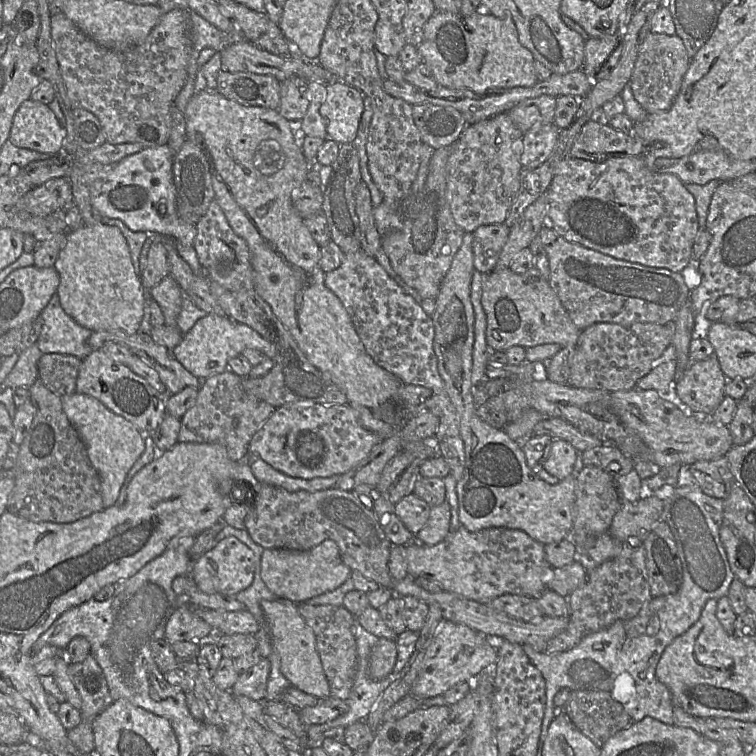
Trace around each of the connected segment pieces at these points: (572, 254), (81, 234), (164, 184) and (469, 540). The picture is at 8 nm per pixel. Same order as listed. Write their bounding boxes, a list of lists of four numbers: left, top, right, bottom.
[[538,224,690,330],[53,222,146,332],[90,144,196,247],[406,526,554,605]]

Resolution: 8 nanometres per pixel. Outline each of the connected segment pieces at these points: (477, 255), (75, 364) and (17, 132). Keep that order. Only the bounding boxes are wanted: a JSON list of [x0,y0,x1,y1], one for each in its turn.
[[472,223,510,273],[38,353,81,396],[8,98,65,155]]

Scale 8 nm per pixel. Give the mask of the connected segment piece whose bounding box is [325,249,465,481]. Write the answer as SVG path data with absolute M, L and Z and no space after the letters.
M363 249L346 253L338 268L325 273L325 285L340 299L367 353L379 366L393 374L402 384L420 385L432 391L432 396L426 402L426 409L439 418L439 426L434 435L438 443L438 454L449 464L454 479L460 480L465 468L464 443L460 435L458 414L438 372L437 357L433 348L435 331L432 317L385 271L374 256L367 254Z

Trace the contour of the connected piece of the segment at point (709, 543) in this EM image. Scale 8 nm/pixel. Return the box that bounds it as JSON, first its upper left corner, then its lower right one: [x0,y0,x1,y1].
[522,478,735,742]

